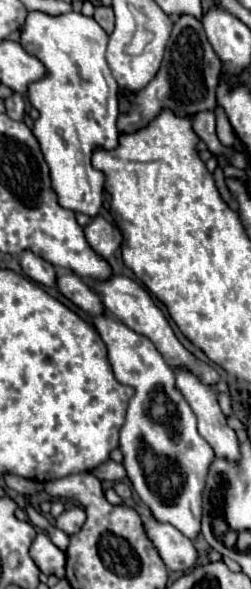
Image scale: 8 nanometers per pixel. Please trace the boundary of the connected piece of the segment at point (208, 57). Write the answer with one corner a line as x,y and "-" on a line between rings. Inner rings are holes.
181,16
173,22
171,38
167,44
167,52
163,58
163,64
157,72
157,76
149,82
147,88
143,88
135,100
129,112
121,114
117,118
117,132
129,134
139,130
139,124
149,124
157,112
171,110
171,112
203,112
215,108
215,90
217,90
217,74
221,72
221,60
213,52
205,32
203,24
195,20
193,16

